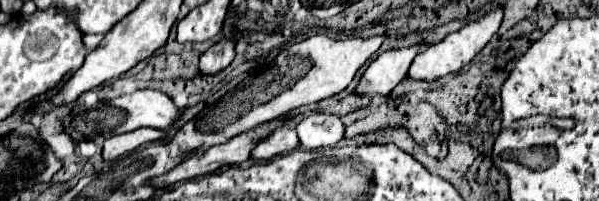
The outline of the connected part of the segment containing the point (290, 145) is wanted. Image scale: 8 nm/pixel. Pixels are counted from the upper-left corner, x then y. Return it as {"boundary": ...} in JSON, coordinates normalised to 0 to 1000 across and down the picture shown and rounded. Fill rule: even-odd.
{"boundary":[[[467,637],[467,647],[461,647],[447,697],[434,706],[434,716],[427,726],[427,746],[421,746],[421,786],[427,786],[427,796],[451,796],[451,786],[457,786],[457,776],[487,756],[487,746],[494,746],[494,736],[501,736],[501,697],[497,697],[494,647]]]}

